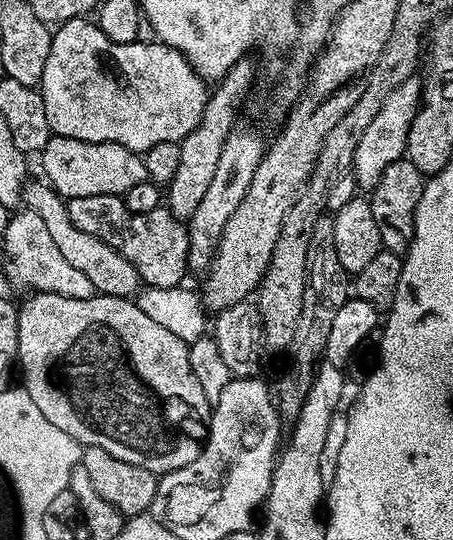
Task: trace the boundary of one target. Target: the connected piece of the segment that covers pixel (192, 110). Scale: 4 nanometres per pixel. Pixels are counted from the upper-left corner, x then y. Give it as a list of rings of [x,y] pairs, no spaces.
[[[73,17],[53,30],[40,92],[44,99],[44,115],[48,115],[48,127],[53,136],[116,143],[141,155],[156,147],[156,143],[183,141],[198,126],[206,107],[208,85],[191,69],[180,51],[161,41],[116,43],[108,39],[93,20]]]

